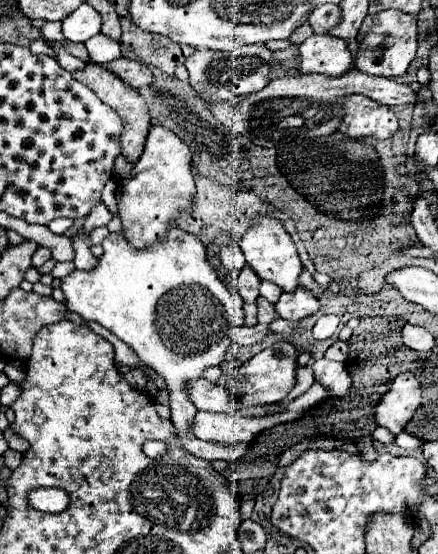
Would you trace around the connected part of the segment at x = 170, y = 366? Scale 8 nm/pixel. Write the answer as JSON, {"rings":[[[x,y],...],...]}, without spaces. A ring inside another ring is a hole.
{"rings":[[[178,227],[170,229],[166,241],[144,251],[132,249],[122,237],[122,233],[110,233],[101,245],[103,254],[98,261],[98,267],[88,271],[76,269],[62,279],[66,307],[84,317],[86,321],[96,321],[102,327],[106,327],[120,341],[130,345],[144,365],[154,369],[166,381],[166,387],[170,391],[172,421],[186,451],[206,461],[214,459],[226,459],[228,463],[238,461],[242,455],[246,455],[249,443],[238,443],[234,447],[220,446],[213,442],[200,441],[192,435],[190,425],[196,415],[196,405],[192,403],[192,399],[188,399],[188,387],[202,377],[204,369],[222,365],[226,349],[234,341],[232,335],[240,327],[244,327],[244,309],[242,309],[244,301],[240,299],[240,295],[230,293],[230,289],[218,279],[218,273],[208,261],[206,245],[200,241],[200,237],[182,231]]]}

